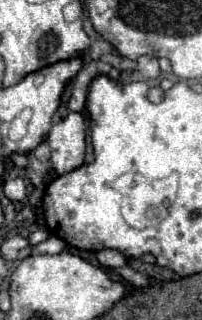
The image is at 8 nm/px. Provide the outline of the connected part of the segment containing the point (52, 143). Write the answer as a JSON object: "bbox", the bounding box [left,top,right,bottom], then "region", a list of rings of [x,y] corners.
{"bbox":[47,112,85,174],"region":[[[69,112],[53,124],[47,134],[51,164],[57,174],[67,174],[85,162],[85,120],[79,112]]]}

